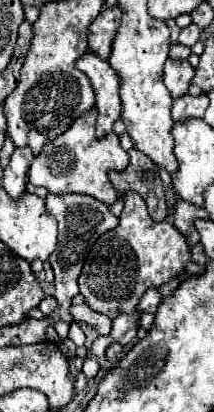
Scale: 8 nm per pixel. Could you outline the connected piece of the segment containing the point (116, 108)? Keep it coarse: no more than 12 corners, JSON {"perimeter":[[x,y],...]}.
{"perimeter":[[86,52],[76,68],[92,82],[96,136],[112,132],[122,112],[118,72]]}

